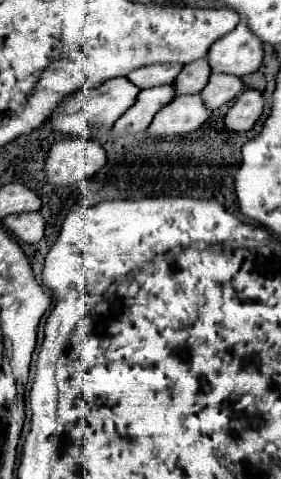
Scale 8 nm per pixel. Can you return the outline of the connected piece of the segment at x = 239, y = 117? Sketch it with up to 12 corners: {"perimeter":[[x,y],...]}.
{"perimeter":[[246,89],[224,117],[230,131],[248,131],[262,115],[262,93]]}

